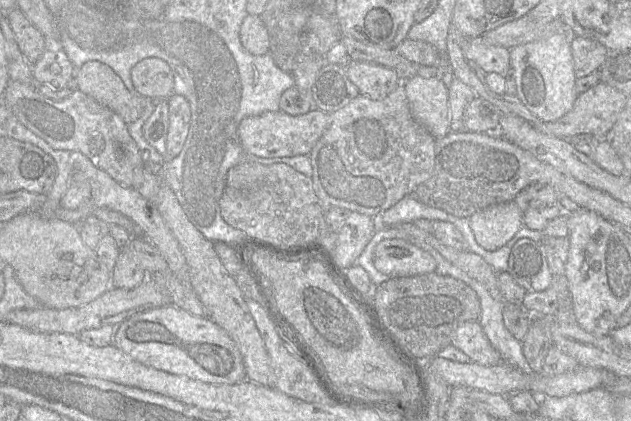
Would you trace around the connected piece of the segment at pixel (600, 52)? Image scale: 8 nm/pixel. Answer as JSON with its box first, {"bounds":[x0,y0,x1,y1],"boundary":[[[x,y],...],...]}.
{"bounds":[570,36,609,78],"boundary":[[[572,36],[570,46],[576,78],[598,71],[609,52],[600,42],[580,36]]]}

